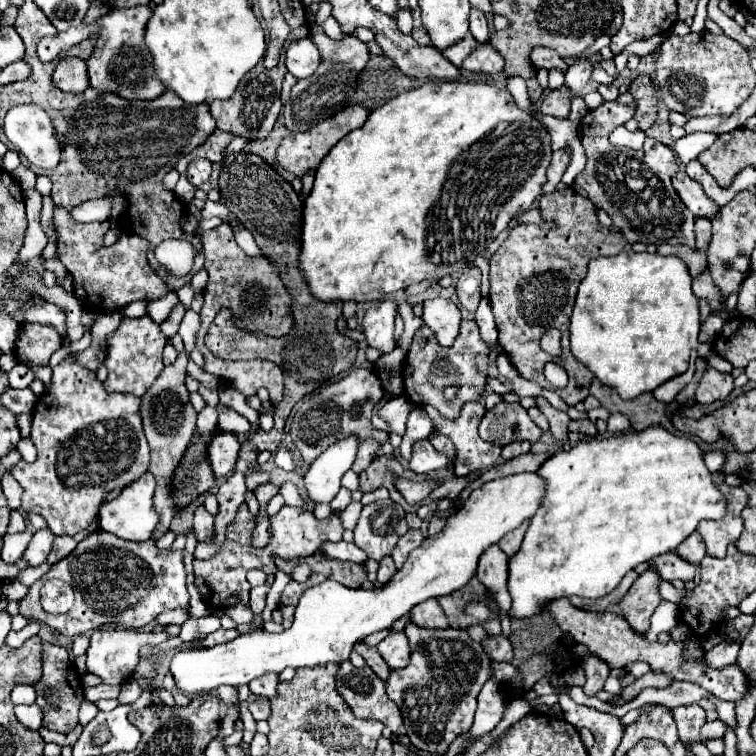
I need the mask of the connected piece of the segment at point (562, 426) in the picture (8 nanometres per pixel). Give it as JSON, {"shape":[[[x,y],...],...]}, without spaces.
{"shape":[[[537,396],[535,398],[535,406],[547,416],[549,420],[549,426],[551,426],[551,432],[557,440],[567,440],[567,426],[569,426],[569,416],[561,410],[555,410],[543,396]]]}

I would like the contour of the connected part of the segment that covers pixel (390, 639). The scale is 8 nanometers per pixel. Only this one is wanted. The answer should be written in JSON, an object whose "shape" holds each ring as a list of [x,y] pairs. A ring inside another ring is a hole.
{"shape":[[[389,632],[389,636],[377,644],[377,650],[385,658],[385,662],[393,666],[393,670],[405,668],[409,664],[411,648],[405,632]]]}

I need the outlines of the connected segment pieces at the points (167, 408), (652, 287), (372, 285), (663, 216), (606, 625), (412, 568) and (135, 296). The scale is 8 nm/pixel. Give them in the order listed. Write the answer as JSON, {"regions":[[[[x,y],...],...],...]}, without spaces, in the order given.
{"regions":[[[[185,352],[177,356],[175,364],[165,366],[157,382],[147,390],[143,396],[141,404],[141,418],[143,418],[143,428],[145,436],[151,448],[151,468],[149,472],[155,474],[157,478],[157,490],[153,496],[153,510],[159,514],[159,524],[153,530],[153,540],[161,538],[173,520],[173,498],[171,498],[171,488],[169,488],[169,478],[173,476],[173,470],[177,468],[177,462],[181,460],[189,438],[193,436],[195,430],[195,408],[189,402],[189,394],[185,388],[185,376],[187,376],[187,356]]],[[[621,252],[617,256],[607,256],[607,258],[597,258],[593,262],[589,262],[589,272],[583,278],[583,282],[579,284],[579,292],[577,292],[577,302],[575,302],[575,310],[571,316],[571,352],[573,356],[583,362],[589,370],[593,370],[593,374],[605,384],[611,386],[619,392],[621,398],[637,398],[643,392],[653,392],[657,386],[661,386],[663,382],[687,372],[689,368],[689,356],[691,350],[699,346],[697,336],[701,330],[701,314],[699,314],[699,298],[693,294],[691,290],[691,274],[687,270],[687,264],[683,260],[679,260],[677,256],[661,256],[661,254],[637,254],[637,252]]],[[[429,80],[429,82],[425,82],[425,84],[419,86],[419,88],[413,88],[413,90],[409,90],[409,92],[401,92],[397,98],[389,100],[385,106],[373,110],[371,116],[369,116],[369,120],[365,122],[365,126],[353,130],[353,132],[347,134],[343,140],[339,140],[339,142],[333,146],[333,150],[323,158],[323,162],[321,162],[317,174],[315,174],[315,186],[313,186],[311,194],[307,196],[307,200],[305,200],[305,210],[303,210],[303,236],[301,236],[301,238],[303,238],[303,246],[301,246],[301,258],[299,258],[299,268],[301,268],[303,276],[305,276],[307,282],[309,282],[309,288],[313,290],[313,296],[317,296],[317,298],[321,298],[321,300],[375,302],[375,300],[381,300],[381,298],[387,296],[387,294],[393,294],[393,292],[397,292],[397,290],[405,290],[405,288],[407,288],[409,284],[413,284],[413,282],[439,280],[439,278],[443,278],[443,276],[447,276],[447,274],[453,274],[453,272],[463,270],[465,266],[471,266],[471,262],[487,250],[487,246],[499,236],[499,232],[503,232],[503,230],[507,228],[507,224],[509,224],[513,218],[517,218],[521,212],[529,210],[529,208],[535,204],[535,200],[541,196],[541,186],[545,184],[545,170],[547,170],[547,166],[549,166],[549,162],[551,162],[551,154],[553,154],[553,150],[551,150],[551,138],[549,138],[547,128],[537,120],[537,114],[531,114],[531,112],[521,110],[521,108],[513,102],[513,96],[511,96],[507,90],[501,90],[501,88],[497,88],[497,86],[483,84],[483,82],[463,82],[463,80],[443,82],[443,80]]],[[[627,92],[585,114],[581,120],[581,144],[587,152],[587,166],[575,178],[575,184],[587,190],[589,200],[611,216],[613,226],[629,244],[685,244],[695,248],[695,216],[685,208],[681,198],[677,198],[671,184],[671,176],[677,172],[675,152],[651,137],[646,137],[643,148],[637,152],[617,148],[609,142],[609,134],[633,118],[635,106],[635,98]]],[[[557,598],[551,600],[547,604],[547,610],[551,614],[551,618],[559,624],[561,632],[571,634],[579,644],[585,644],[595,656],[599,656],[601,660],[607,660],[607,664],[611,668],[625,668],[631,662],[647,662],[653,670],[657,672],[667,672],[673,674],[675,680],[689,680],[693,684],[699,684],[701,688],[709,690],[711,694],[715,694],[721,700],[729,700],[729,702],[739,702],[741,698],[745,698],[749,694],[749,678],[747,674],[737,666],[725,666],[719,670],[713,670],[703,656],[695,658],[695,660],[687,660],[685,658],[685,642],[675,642],[669,638],[669,642],[649,642],[643,634],[635,632],[623,616],[611,614],[611,612],[603,612],[603,614],[595,614],[595,612],[587,612],[581,608],[575,608],[567,598]]],[[[533,472],[481,484],[473,494],[469,494],[465,506],[447,518],[447,524],[439,534],[425,538],[423,544],[409,554],[405,566],[397,570],[391,582],[373,590],[351,590],[339,582],[325,580],[301,596],[293,626],[281,634],[257,630],[213,648],[179,650],[171,658],[169,666],[177,690],[185,696],[201,696],[215,692],[221,684],[243,686],[261,674],[279,674],[287,666],[299,668],[325,662],[341,664],[349,660],[357,640],[377,630],[391,628],[397,618],[427,598],[439,598],[463,588],[473,578],[479,556],[537,512],[543,490],[541,478]]],[[[55,208],[53,222],[57,226],[57,254],[73,278],[73,294],[87,312],[123,310],[135,300],[157,300],[169,290],[165,282],[147,264],[149,242],[137,234],[121,232],[113,246],[103,246],[109,222],[75,222],[69,212]]]]}

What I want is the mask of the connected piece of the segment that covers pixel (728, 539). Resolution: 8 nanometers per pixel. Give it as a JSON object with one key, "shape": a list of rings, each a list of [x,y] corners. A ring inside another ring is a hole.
{"shape":[[[725,486],[727,496],[727,516],[721,520],[705,520],[697,526],[697,532],[707,544],[707,554],[713,558],[725,558],[729,544],[737,542],[743,530],[741,510],[747,506],[747,494],[743,488]]]}

